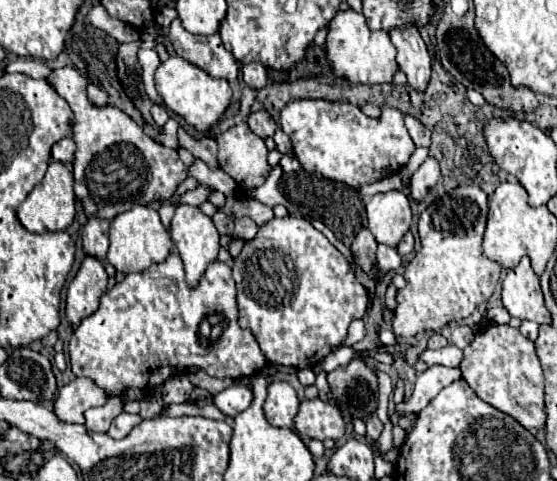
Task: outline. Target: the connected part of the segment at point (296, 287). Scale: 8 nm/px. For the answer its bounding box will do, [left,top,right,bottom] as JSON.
[233,216,367,368]

